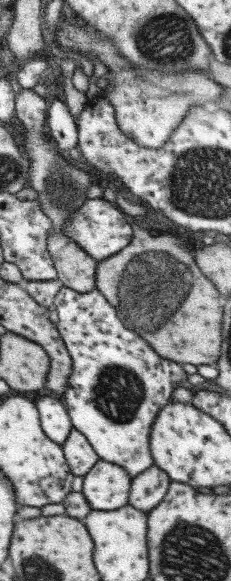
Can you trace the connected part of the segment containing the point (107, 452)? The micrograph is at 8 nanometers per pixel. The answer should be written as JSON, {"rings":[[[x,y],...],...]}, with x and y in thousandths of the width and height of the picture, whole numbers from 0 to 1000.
{"rings":[[[268,492],[229,511],[229,523],[251,547],[238,565],[307,621],[307,640],[264,676],[307,733],[372,754],[429,792],[511,800],[580,823],[658,802],[641,771],[654,731],[675,713],[745,688],[745,673],[810,652],[810,644],[775,625],[693,614],[623,582],[558,568],[424,499],[329,504]]]}

